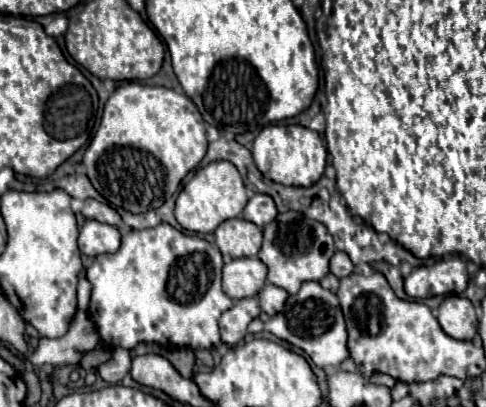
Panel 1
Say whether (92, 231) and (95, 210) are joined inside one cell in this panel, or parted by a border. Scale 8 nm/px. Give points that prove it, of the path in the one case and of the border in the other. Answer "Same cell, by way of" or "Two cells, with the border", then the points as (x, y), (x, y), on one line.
Two cells, with the border (86, 219), (93, 219), (94, 221), (99, 221), (100, 223), (107, 223), (108, 225), (113, 225), (114, 227), (120, 227)

